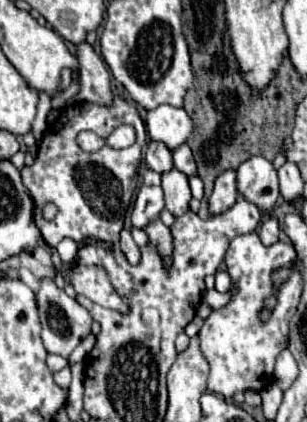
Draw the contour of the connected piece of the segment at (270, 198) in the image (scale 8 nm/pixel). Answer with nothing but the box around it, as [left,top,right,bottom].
[237,155,279,213]

